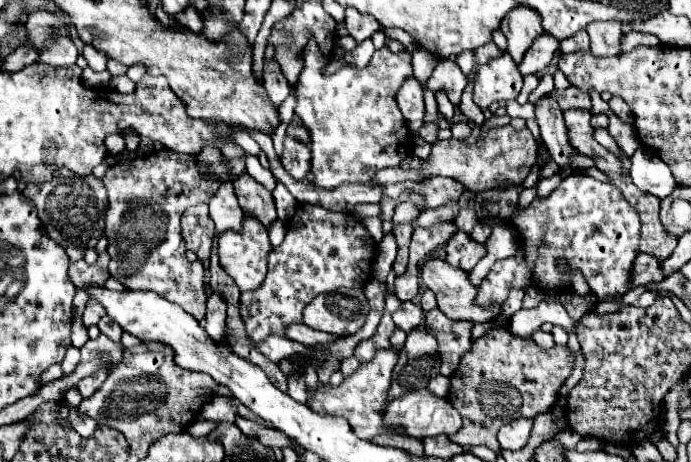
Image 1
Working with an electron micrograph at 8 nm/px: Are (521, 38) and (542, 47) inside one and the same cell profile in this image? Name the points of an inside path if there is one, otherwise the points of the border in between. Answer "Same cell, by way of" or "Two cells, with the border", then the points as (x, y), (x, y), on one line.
Two cells, with the border (517, 64), (520, 64), (522, 62), (522, 59), (524, 58), (526, 51), (532, 46), (532, 43), (540, 35), (542, 35), (542, 33), (545, 32)

